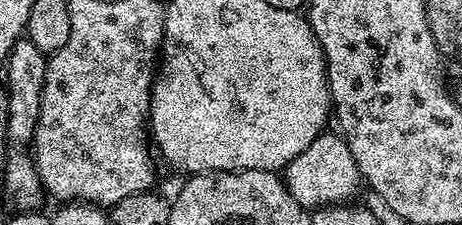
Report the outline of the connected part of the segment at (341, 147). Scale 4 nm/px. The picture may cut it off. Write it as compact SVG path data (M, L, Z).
M323 132L284 167L284 181L288 192L301 206L317 208L331 204L346 204L360 187L360 175L350 146L341 133Z

